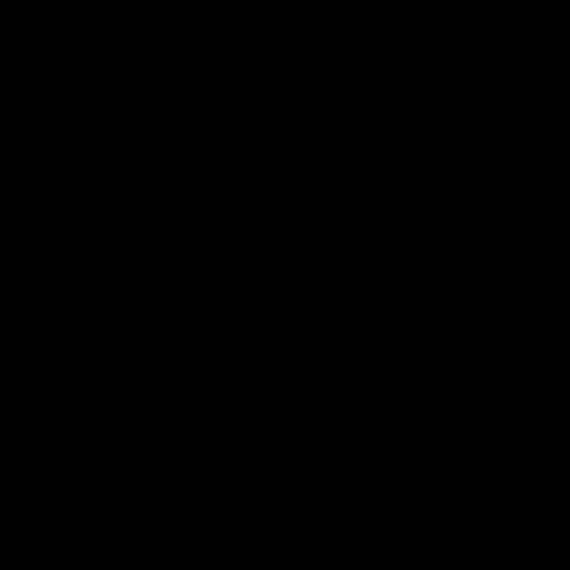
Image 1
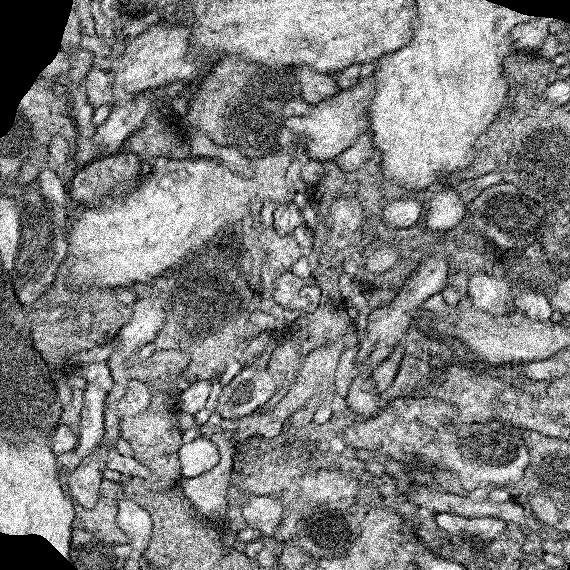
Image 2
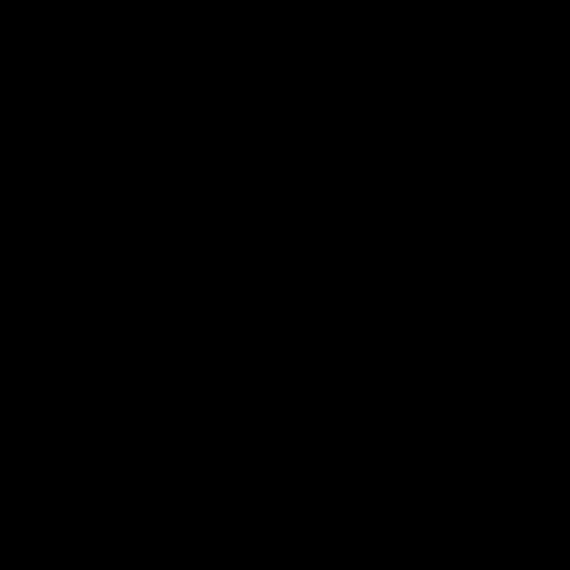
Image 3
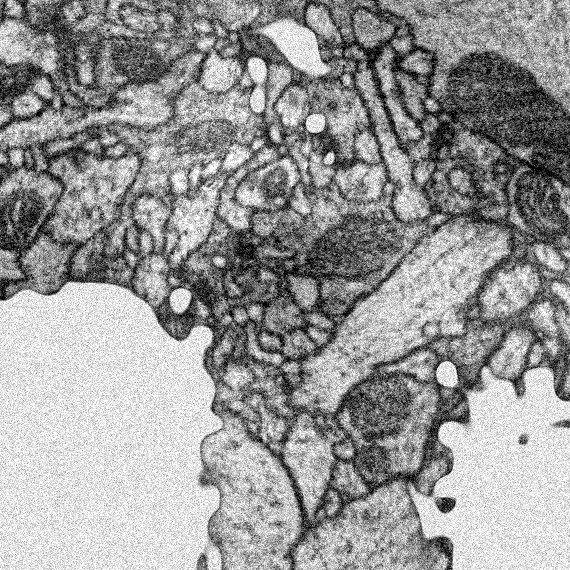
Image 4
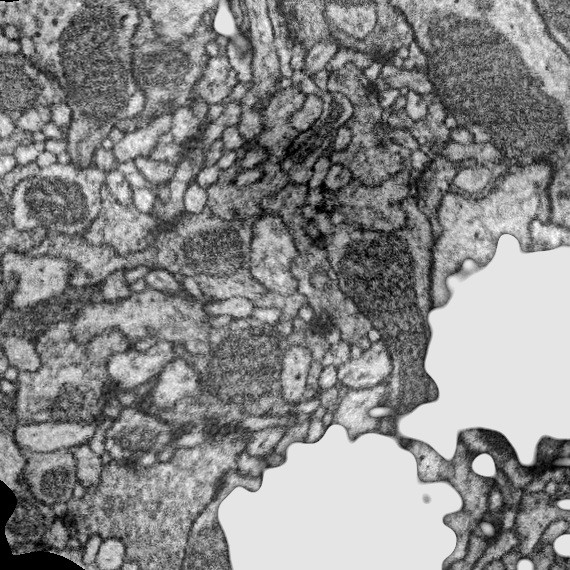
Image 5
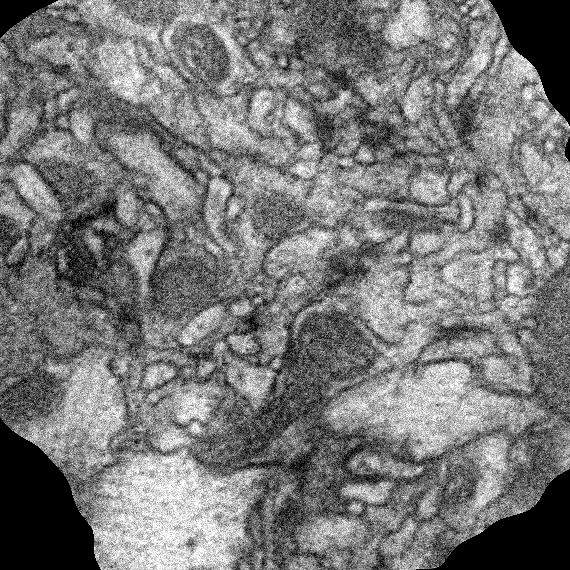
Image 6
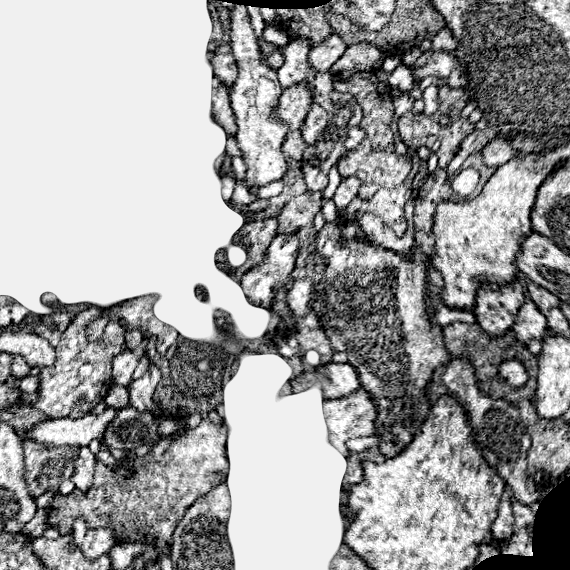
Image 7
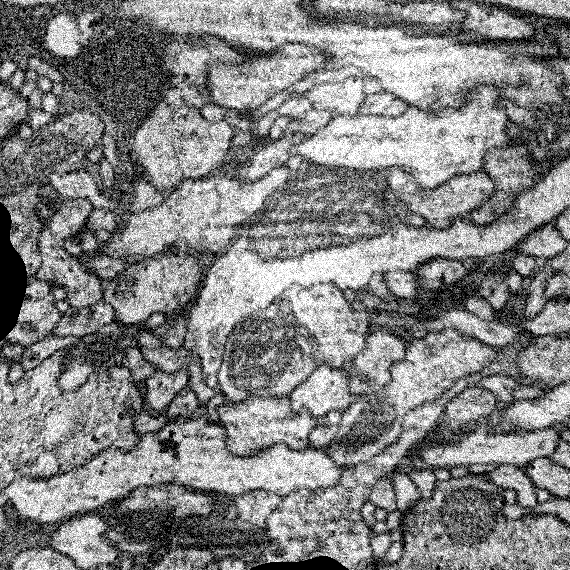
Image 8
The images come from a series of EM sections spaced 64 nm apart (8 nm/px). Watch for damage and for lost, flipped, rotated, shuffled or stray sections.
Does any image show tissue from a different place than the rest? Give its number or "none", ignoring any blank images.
8

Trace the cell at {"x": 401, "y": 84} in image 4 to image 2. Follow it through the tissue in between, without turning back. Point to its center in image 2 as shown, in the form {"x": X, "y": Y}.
{"x": 69, "y": 417}

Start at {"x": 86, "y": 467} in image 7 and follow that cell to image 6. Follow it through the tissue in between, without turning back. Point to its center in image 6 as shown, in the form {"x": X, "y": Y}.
{"x": 43, "y": 235}

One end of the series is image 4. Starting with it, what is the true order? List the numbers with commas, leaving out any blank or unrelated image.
4, 2, 6, 5, 7

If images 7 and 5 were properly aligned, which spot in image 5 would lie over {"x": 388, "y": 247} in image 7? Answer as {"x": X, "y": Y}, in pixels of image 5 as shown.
{"x": 396, "y": 231}

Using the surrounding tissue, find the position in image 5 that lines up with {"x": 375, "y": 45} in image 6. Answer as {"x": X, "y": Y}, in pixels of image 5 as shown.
{"x": 167, "y": 55}

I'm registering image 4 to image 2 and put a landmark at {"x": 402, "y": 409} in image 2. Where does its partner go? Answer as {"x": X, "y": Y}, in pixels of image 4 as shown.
{"x": 106, "y": 212}

